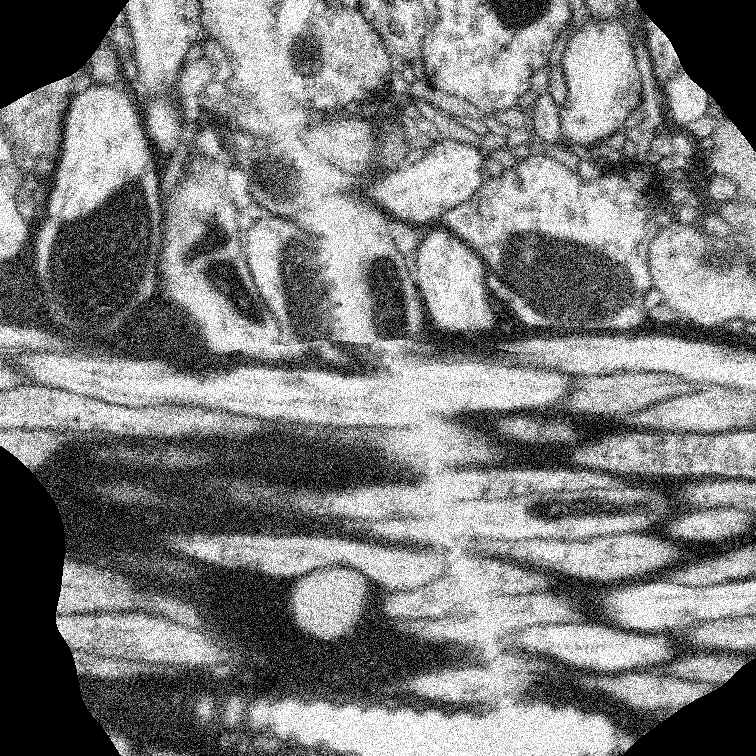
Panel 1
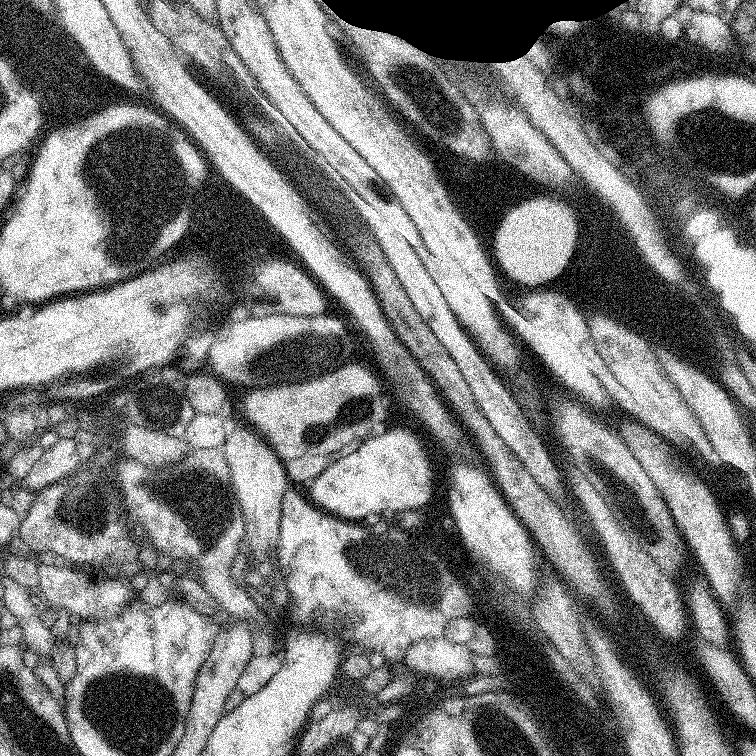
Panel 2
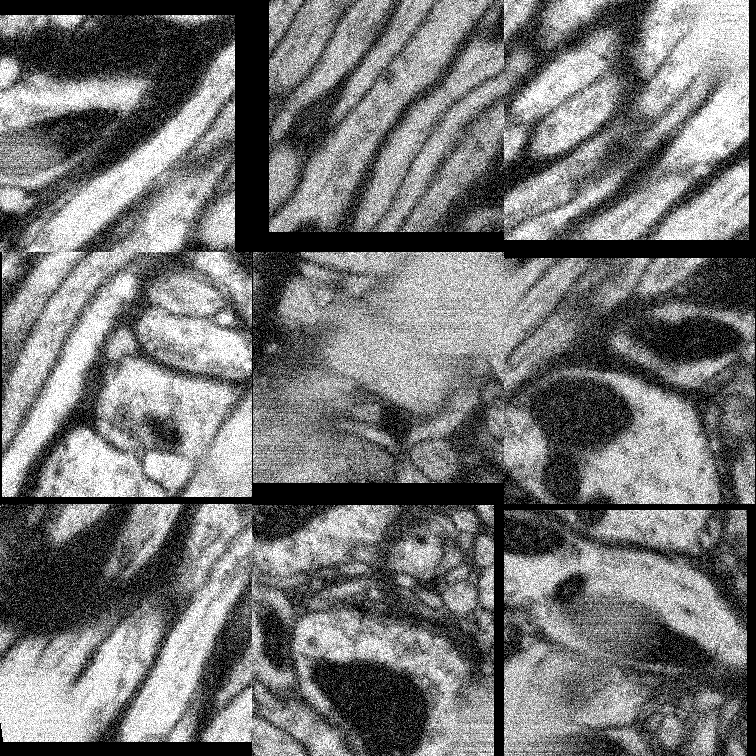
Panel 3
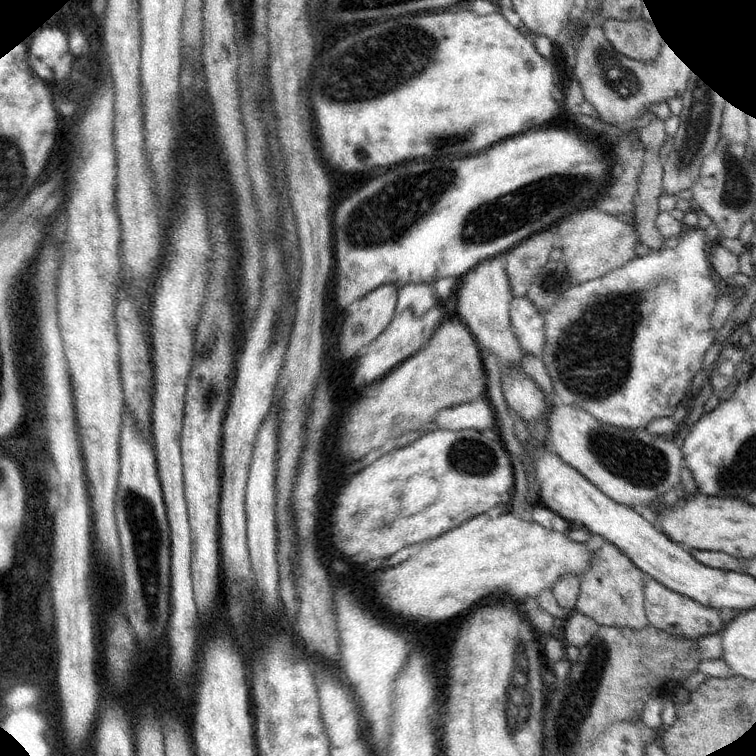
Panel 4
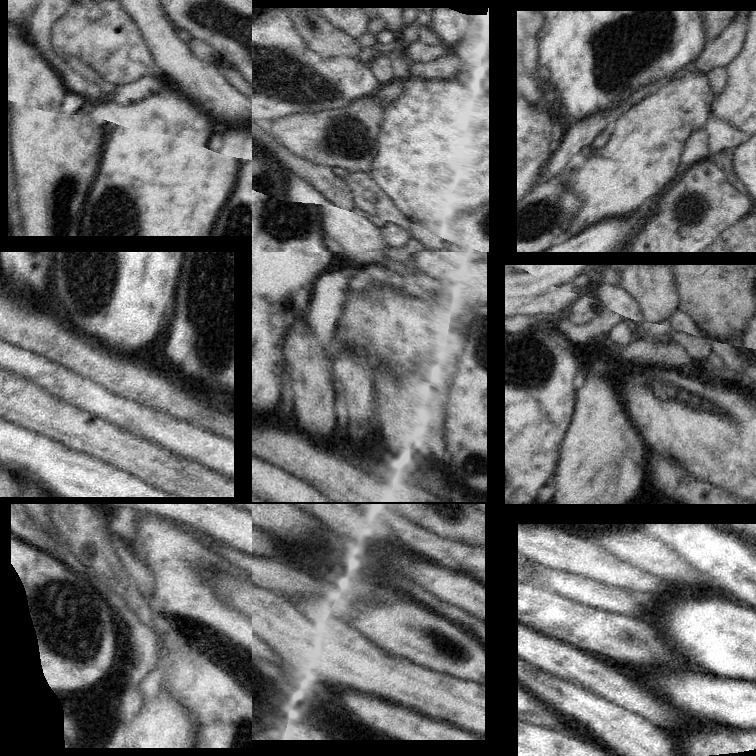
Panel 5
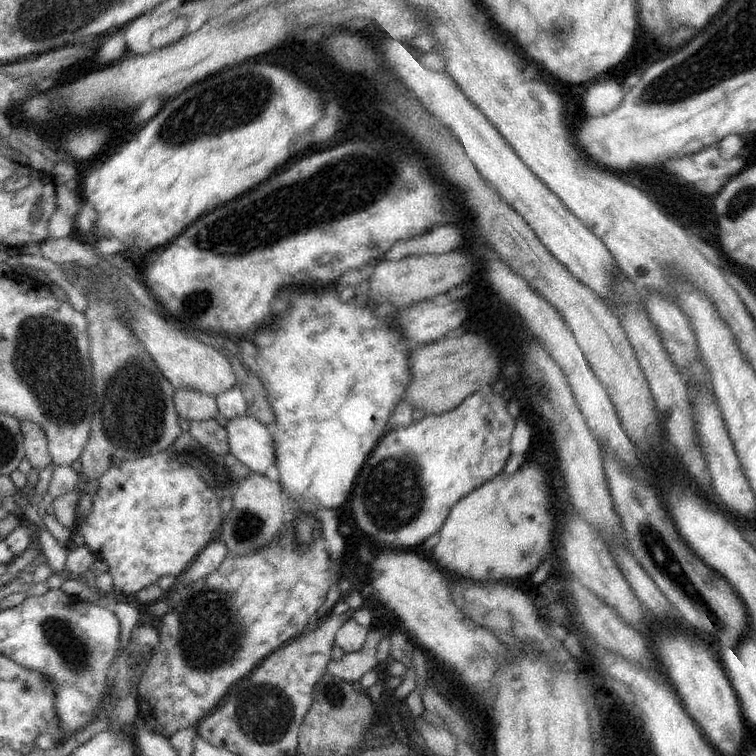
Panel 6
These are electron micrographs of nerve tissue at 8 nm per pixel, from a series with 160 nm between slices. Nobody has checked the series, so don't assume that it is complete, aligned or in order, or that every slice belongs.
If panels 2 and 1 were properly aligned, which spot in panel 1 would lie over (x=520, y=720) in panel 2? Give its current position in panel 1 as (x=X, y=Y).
(x=749, y=293)

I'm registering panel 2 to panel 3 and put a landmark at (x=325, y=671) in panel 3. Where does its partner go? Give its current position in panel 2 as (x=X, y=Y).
(x=177, y=671)

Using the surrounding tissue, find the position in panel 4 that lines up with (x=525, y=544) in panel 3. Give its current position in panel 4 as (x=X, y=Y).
(x=432, y=203)

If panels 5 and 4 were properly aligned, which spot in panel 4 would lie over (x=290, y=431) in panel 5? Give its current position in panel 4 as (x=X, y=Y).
(x=295, y=346)

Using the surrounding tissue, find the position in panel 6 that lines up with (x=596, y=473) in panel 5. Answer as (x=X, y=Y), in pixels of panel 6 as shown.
(x=494, y=541)

